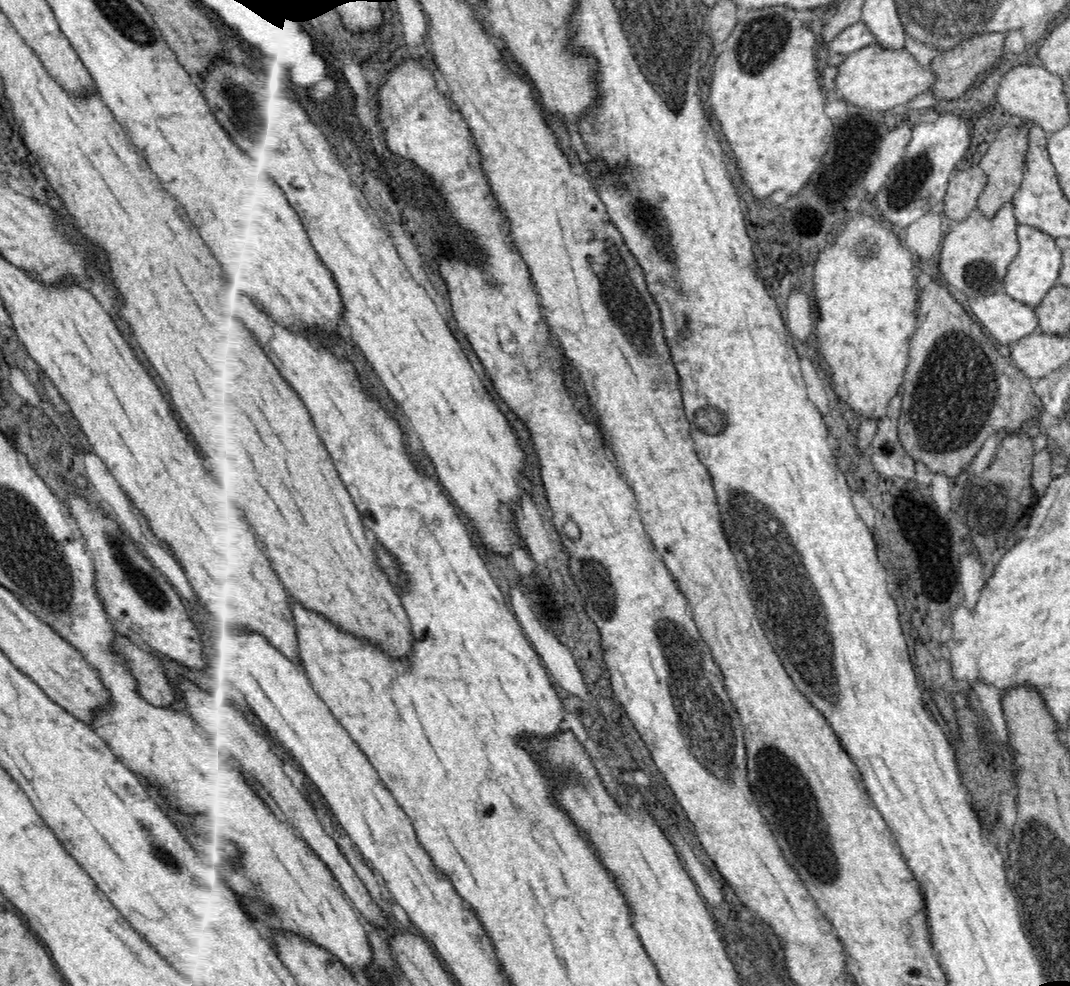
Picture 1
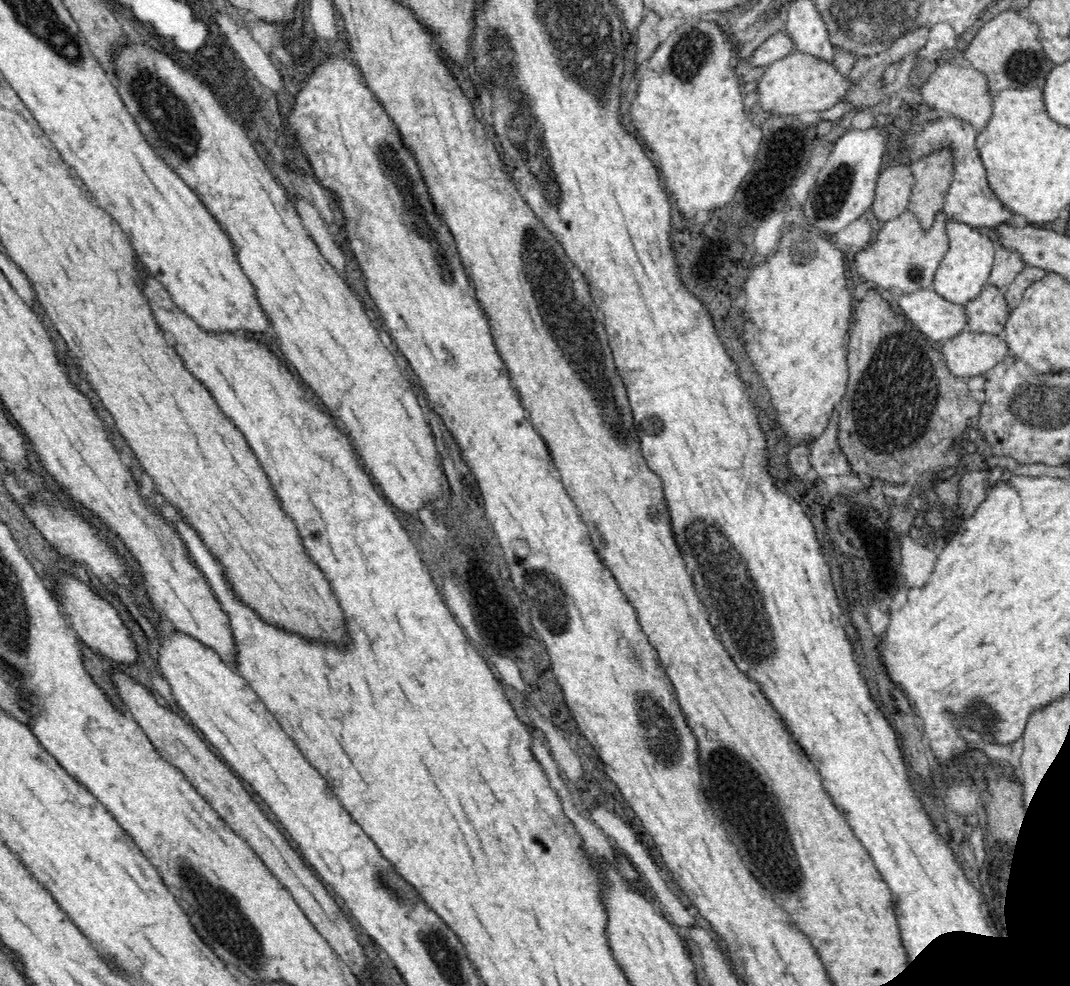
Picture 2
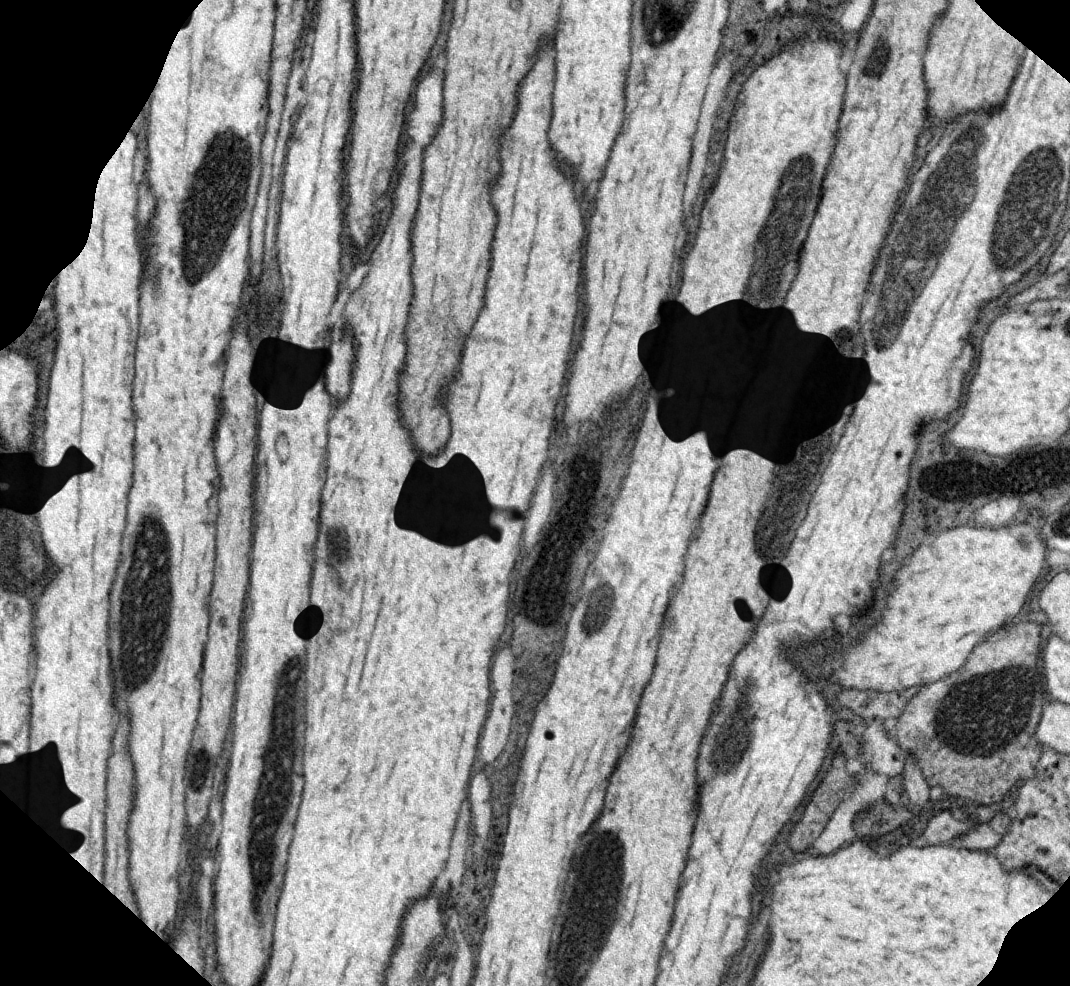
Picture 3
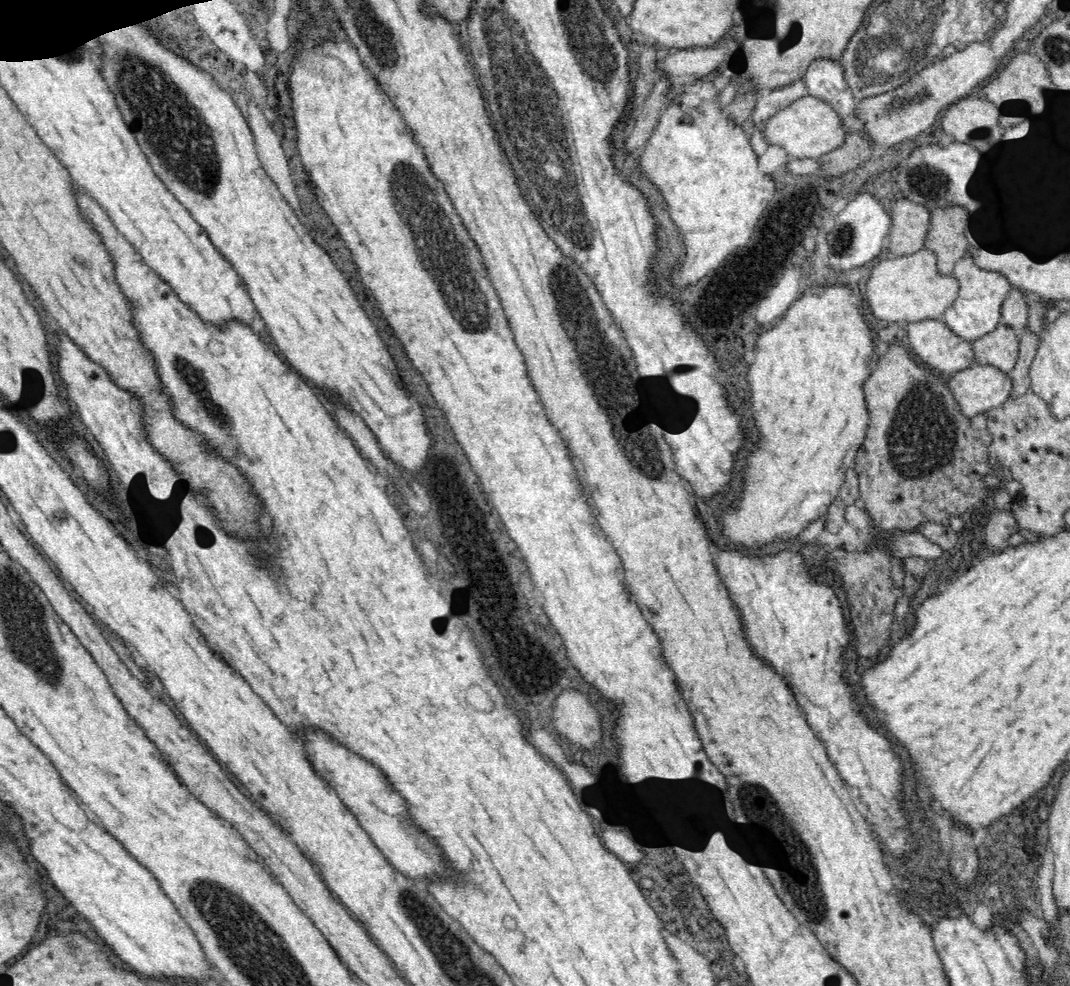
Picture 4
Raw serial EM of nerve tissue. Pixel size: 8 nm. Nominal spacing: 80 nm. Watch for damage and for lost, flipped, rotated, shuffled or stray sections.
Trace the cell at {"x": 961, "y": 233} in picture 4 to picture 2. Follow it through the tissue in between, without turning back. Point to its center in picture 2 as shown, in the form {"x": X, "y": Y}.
{"x": 933, "y": 173}

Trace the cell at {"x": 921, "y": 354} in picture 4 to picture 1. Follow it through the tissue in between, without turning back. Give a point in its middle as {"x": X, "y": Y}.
{"x": 1007, "y": 320}

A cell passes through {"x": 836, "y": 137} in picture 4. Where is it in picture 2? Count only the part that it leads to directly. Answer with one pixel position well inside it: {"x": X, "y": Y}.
{"x": 801, "y": 83}

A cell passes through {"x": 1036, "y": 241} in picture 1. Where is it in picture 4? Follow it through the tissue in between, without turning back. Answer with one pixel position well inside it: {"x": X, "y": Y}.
{"x": 977, "y": 312}

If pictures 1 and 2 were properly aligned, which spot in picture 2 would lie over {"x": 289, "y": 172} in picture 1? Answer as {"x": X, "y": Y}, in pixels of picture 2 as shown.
{"x": 220, "y": 192}

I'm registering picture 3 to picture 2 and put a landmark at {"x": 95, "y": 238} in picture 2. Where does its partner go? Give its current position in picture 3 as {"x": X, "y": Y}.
{"x": 532, "y": 29}

